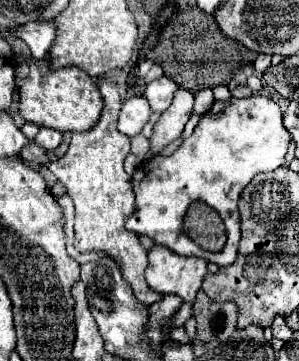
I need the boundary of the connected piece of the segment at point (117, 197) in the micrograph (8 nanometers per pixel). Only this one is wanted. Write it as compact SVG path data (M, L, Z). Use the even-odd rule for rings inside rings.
M97 78L97 86L103 98L103 110L99 122L95 124L95 132L75 132L71 136L71 144L63 158L55 162L45 162L45 166L57 176L57 180L67 188L75 204L75 248L79 252L87 250L103 250L121 262L123 278L133 288L135 296L145 306L151 306L162 300L163 294L149 288L145 282L147 268L147 250L141 246L139 236L123 226L125 216L133 210L133 186L131 176L125 172L123 162L129 152L129 138L117 130L117 116L121 108L121 98L117 92L117 84L107 78Z

